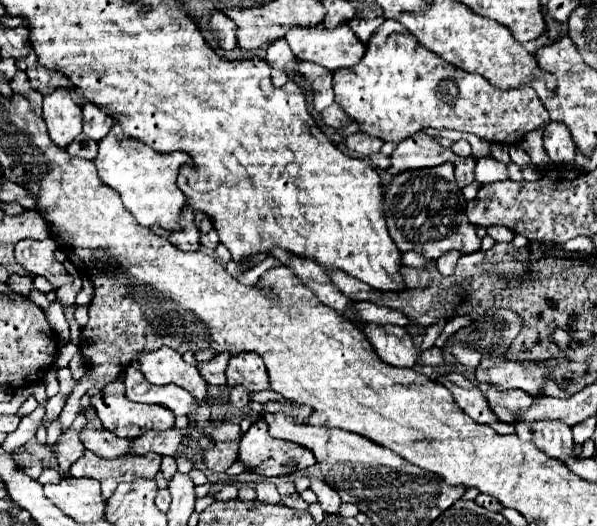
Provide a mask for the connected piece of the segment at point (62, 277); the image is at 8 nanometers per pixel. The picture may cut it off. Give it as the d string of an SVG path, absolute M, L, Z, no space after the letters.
M50 237L44 241L32 241L32 239L22 239L16 243L16 261L30 271L32 275L42 275L46 277L54 289L58 289L64 283L72 283L72 275L64 269L62 263L54 259L56 251L56 241Z

